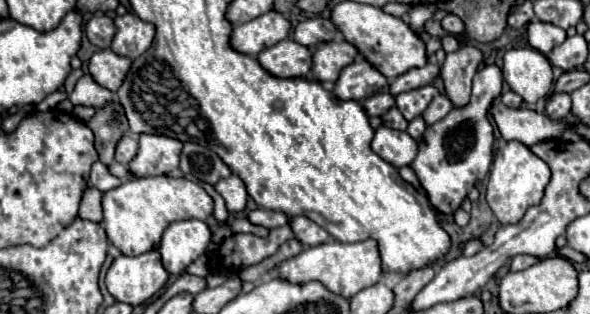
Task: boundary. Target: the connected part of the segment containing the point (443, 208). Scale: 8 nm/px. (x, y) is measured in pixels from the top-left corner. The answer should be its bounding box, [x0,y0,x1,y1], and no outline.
[409,64,503,214]

